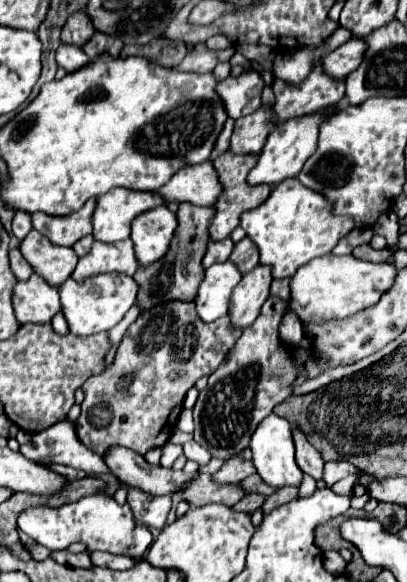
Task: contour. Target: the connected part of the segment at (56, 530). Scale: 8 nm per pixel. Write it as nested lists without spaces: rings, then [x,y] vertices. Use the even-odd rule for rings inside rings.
[[[84,496],[78,502],[62,504],[60,508],[28,508],[18,518],[18,528],[26,532],[34,542],[50,550],[66,550],[74,542],[84,542],[88,550],[102,550],[112,554],[124,554],[130,558],[142,558],[152,544],[152,534],[146,526],[138,524],[128,504],[120,506],[110,496]]]

